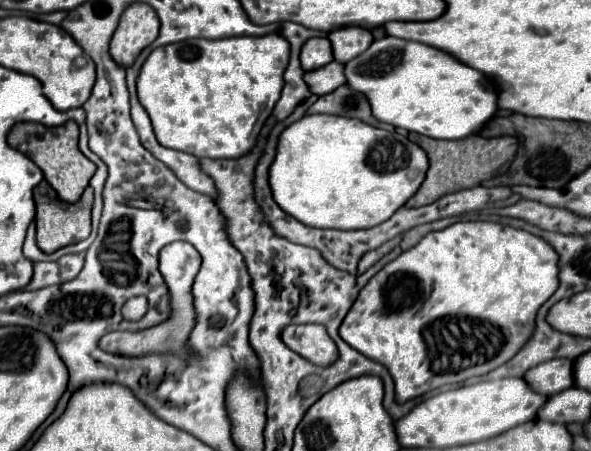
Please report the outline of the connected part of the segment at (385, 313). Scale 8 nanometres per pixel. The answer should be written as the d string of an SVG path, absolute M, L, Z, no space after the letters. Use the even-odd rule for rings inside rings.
M456 222L440 232L428 232L414 248L402 252L396 260L388 262L374 278L370 278L370 282L360 290L354 306L346 314L346 318L340 326L340 336L346 344L350 344L358 352L370 356L370 360L378 360L380 364L384 364L390 370L394 384L396 384L396 402L402 404L410 398L436 390L438 386L458 384L468 378L488 374L490 370L494 370L494 368L502 366L506 360L510 360L514 356L514 352L518 352L532 336L536 312L554 294L556 288L558 288L558 254L552 250L552 246L546 240L542 240L530 232L502 226L496 222Z

